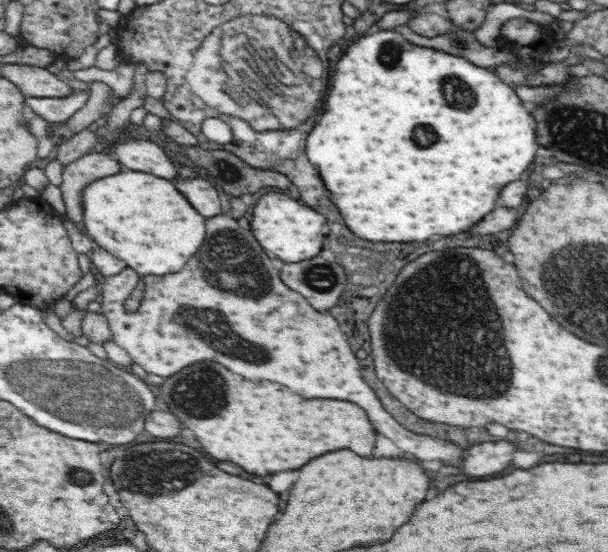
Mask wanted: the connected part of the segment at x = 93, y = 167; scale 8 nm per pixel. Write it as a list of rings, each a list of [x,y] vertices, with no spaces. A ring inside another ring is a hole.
[[[106,150],[85,154],[63,166],[60,190],[66,206],[66,215],[75,223],[83,222],[83,188],[98,180],[124,170]]]

